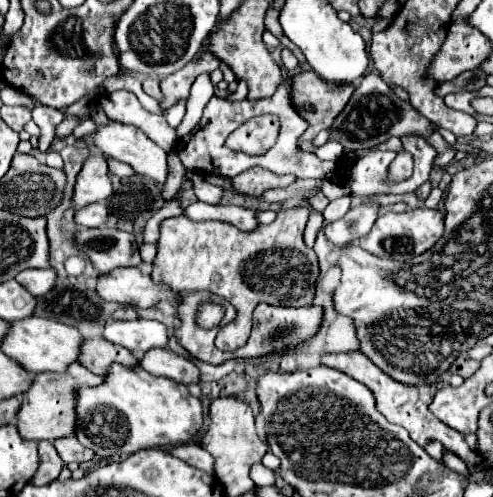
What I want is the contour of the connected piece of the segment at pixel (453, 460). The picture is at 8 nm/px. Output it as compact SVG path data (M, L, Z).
M445 450L445 454L443 454L443 462L445 462L451 470L457 470L459 474L463 474L463 472L467 470L467 464L465 464L463 460L459 460L459 456L453 454L453 452L449 452L449 450Z

